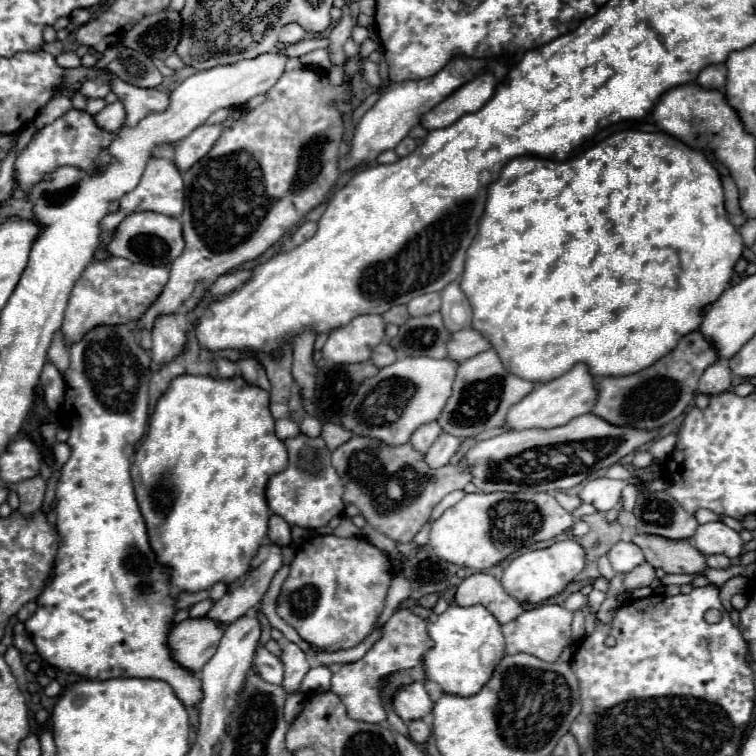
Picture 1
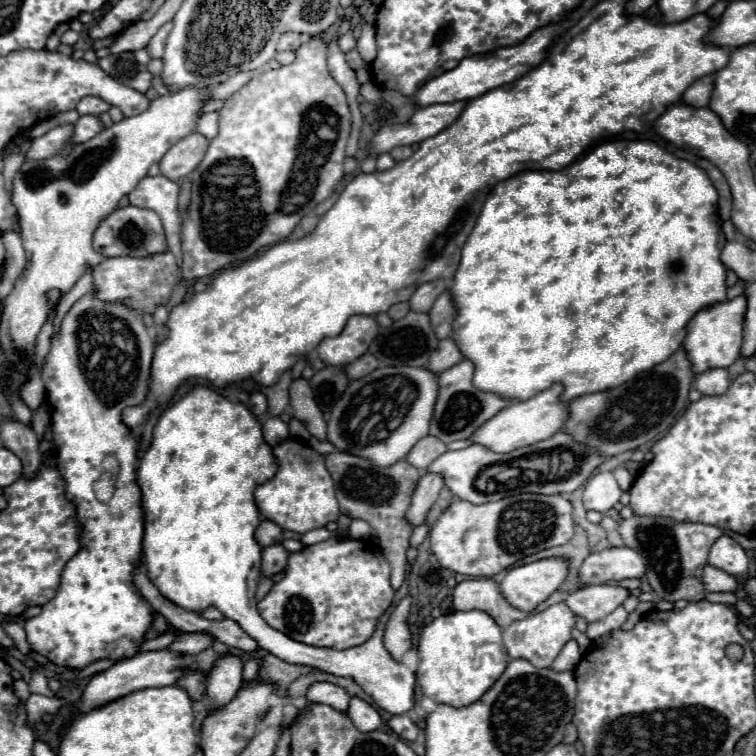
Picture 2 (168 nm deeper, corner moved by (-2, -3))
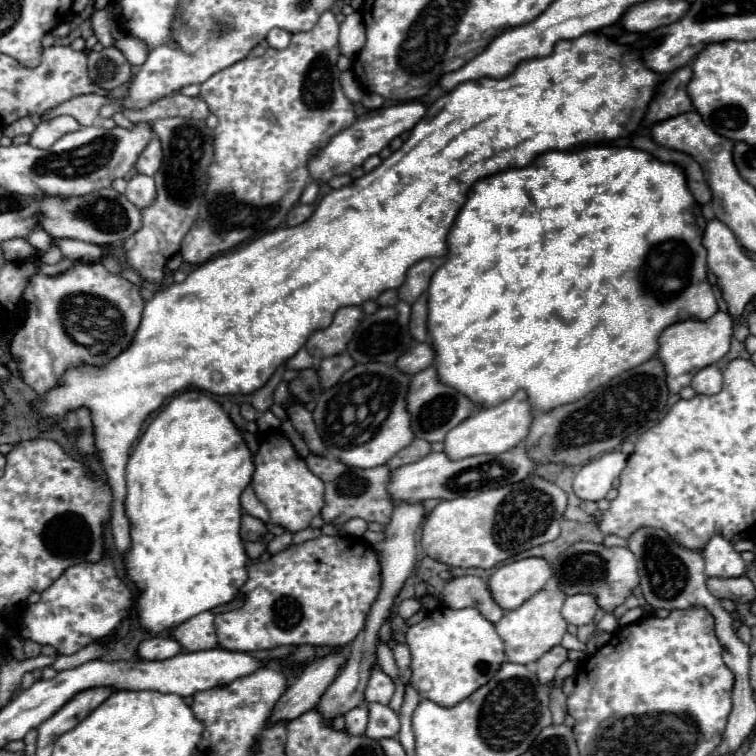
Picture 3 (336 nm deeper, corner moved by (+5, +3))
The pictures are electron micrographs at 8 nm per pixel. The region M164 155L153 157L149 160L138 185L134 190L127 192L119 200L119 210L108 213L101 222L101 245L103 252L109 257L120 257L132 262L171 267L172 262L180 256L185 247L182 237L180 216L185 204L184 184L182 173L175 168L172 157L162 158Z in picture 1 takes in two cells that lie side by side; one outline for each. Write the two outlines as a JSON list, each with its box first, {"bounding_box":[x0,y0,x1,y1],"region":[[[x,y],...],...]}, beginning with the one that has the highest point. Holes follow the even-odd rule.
[{"bounding_box":[101,155,185,245],"region":[[[164,155],[153,157],[149,160],[138,185],[134,190],[127,192],[119,200],[119,210],[117,212],[108,213],[101,222],[101,245],[105,245],[107,241],[111,240],[111,235],[118,224],[124,220],[125,215],[134,212],[152,211],[164,214],[170,218],[179,219],[182,215],[183,205],[185,204],[184,184],[182,173],[175,168],[172,157],[162,158]]]},{"bounding_box":[102,211,185,267],"region":[[[144,211],[125,215],[111,235],[111,240],[102,246],[109,257],[120,257],[132,262],[171,267],[172,262],[183,252],[185,243],[179,219],[164,216],[158,212]]]}]

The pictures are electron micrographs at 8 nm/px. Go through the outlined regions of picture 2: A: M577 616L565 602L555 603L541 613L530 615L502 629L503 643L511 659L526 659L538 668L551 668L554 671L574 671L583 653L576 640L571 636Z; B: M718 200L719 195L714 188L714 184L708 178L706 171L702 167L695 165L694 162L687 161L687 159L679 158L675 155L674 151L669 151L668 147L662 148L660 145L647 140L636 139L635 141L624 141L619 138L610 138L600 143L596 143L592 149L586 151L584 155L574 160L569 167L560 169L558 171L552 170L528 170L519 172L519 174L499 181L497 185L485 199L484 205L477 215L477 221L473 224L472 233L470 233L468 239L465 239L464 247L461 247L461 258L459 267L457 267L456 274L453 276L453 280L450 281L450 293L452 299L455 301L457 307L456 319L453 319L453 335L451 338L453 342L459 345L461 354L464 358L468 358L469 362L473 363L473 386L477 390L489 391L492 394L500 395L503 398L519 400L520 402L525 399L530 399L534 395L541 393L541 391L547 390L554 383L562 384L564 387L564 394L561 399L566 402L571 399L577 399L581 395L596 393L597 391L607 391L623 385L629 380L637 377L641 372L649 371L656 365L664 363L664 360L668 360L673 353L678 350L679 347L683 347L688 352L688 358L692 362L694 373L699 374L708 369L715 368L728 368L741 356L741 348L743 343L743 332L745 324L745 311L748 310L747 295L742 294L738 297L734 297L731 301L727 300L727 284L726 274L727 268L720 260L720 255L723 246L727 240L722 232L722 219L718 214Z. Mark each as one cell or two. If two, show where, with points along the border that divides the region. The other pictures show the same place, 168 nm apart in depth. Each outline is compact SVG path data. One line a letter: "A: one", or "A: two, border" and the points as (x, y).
A: two, border (572, 638), (559, 651), (552, 661), (551, 667)
B: two, border (726, 300), (706, 305), (688, 321), (685, 326), (686, 333), (683, 338), (683, 345)

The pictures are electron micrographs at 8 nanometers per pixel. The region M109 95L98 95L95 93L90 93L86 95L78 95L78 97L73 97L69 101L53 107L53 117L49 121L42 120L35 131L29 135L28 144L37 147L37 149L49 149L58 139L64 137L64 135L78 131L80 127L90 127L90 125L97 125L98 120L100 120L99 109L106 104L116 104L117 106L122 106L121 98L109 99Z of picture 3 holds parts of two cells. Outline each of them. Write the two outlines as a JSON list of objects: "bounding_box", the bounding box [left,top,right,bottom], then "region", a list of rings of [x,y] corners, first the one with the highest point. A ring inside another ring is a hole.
[{"bounding_box":[53,93,122,127],"region":[[[95,93],[78,95],[78,97],[73,97],[73,99],[57,105],[57,107],[53,107],[53,117],[73,117],[80,127],[97,125],[98,120],[100,120],[99,109],[102,106],[112,103],[122,106],[121,98],[109,98],[109,95],[104,96]]]},{"bounding_box":[28,116,79,149],"region":[[[59,116],[49,121],[42,120],[29,135],[28,144],[37,149],[49,149],[64,135],[78,131],[79,123],[73,117]]]}]

